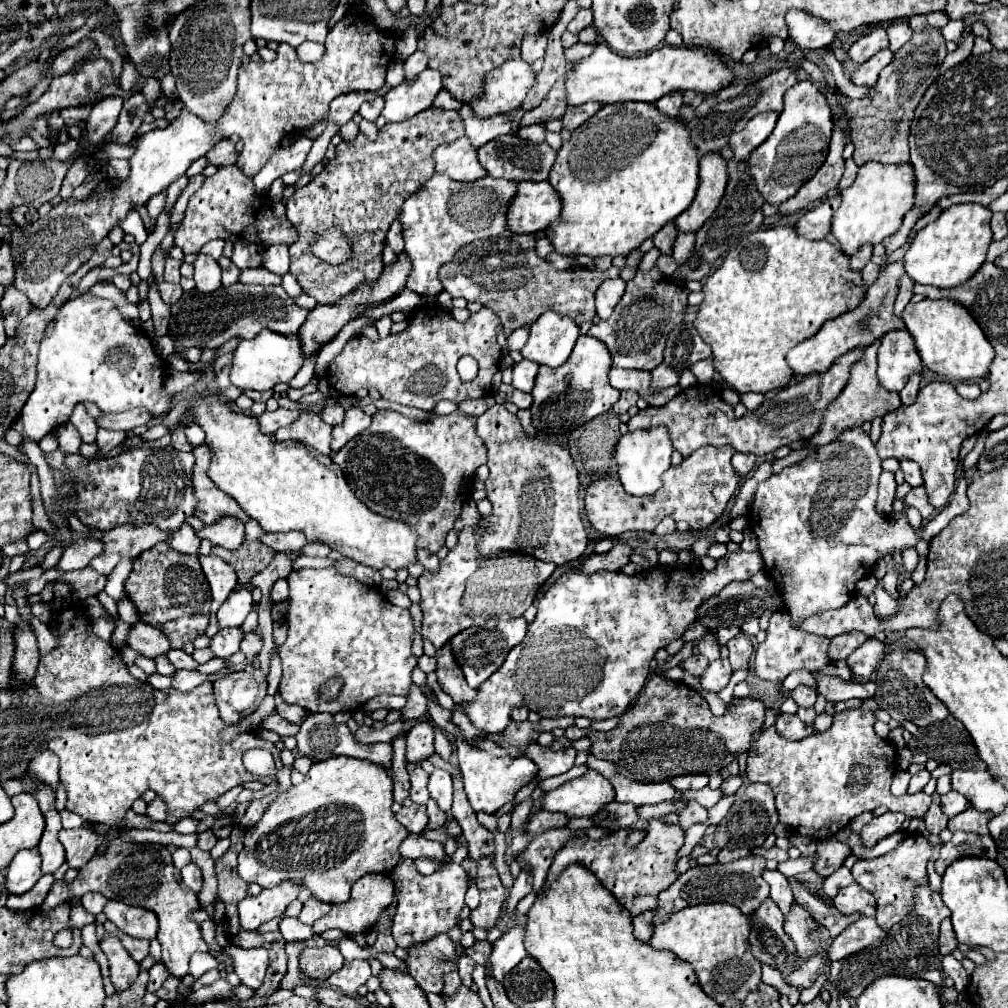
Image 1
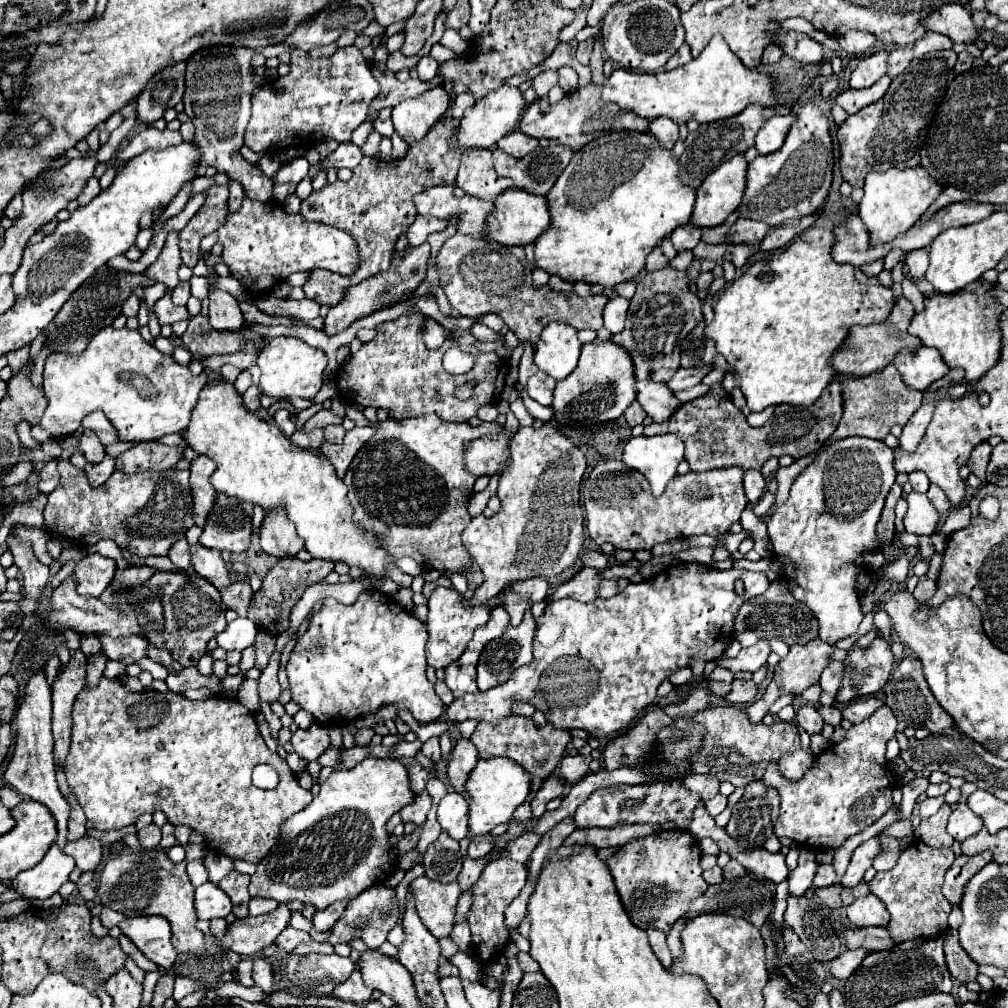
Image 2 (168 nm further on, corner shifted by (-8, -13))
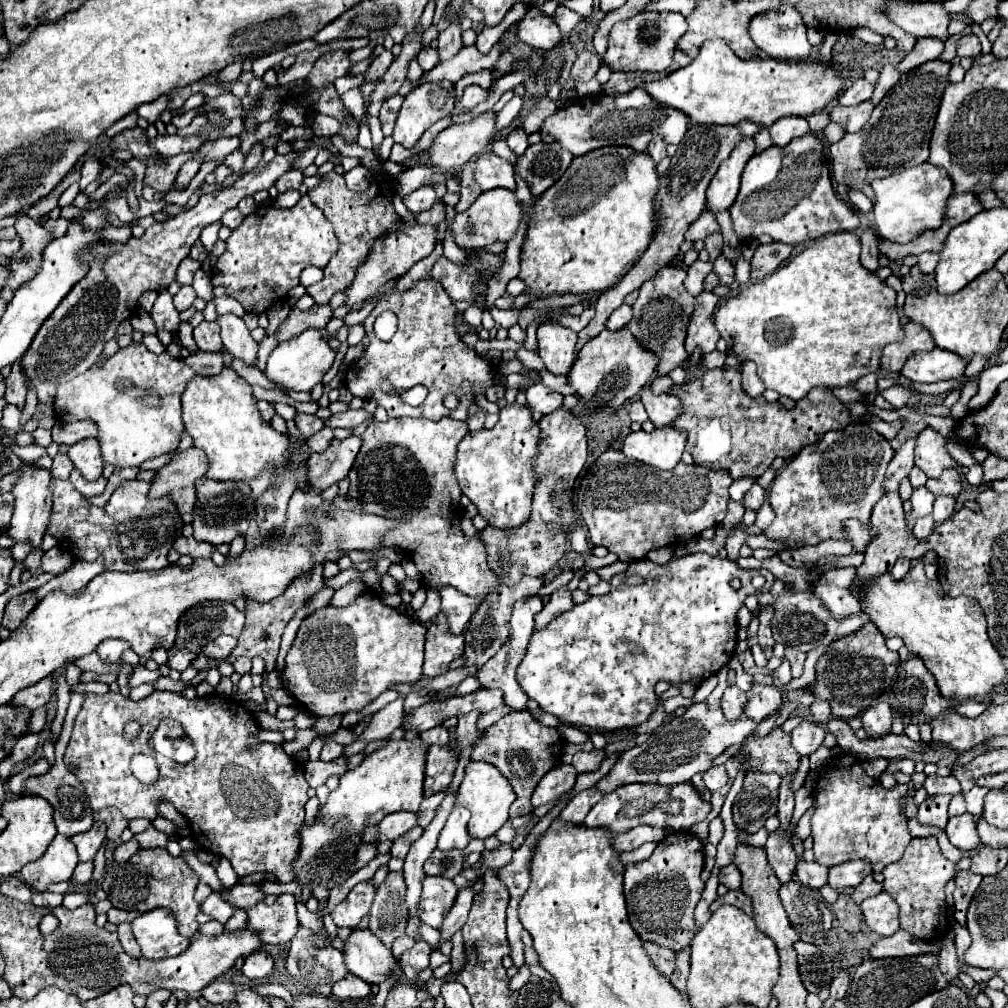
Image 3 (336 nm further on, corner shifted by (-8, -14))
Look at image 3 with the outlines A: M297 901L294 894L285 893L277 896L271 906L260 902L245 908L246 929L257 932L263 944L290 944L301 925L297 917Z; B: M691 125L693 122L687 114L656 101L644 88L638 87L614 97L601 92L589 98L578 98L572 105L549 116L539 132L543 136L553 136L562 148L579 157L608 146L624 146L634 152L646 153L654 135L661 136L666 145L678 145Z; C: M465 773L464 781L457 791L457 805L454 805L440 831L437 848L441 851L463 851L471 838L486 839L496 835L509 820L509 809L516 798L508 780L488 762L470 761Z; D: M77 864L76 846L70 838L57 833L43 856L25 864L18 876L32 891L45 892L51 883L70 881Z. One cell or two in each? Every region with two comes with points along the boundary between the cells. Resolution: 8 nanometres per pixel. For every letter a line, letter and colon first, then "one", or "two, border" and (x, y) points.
A: one
B: one
C: two, border (457, 805), (463, 806), (470, 813), (466, 828), (471, 837)
D: one

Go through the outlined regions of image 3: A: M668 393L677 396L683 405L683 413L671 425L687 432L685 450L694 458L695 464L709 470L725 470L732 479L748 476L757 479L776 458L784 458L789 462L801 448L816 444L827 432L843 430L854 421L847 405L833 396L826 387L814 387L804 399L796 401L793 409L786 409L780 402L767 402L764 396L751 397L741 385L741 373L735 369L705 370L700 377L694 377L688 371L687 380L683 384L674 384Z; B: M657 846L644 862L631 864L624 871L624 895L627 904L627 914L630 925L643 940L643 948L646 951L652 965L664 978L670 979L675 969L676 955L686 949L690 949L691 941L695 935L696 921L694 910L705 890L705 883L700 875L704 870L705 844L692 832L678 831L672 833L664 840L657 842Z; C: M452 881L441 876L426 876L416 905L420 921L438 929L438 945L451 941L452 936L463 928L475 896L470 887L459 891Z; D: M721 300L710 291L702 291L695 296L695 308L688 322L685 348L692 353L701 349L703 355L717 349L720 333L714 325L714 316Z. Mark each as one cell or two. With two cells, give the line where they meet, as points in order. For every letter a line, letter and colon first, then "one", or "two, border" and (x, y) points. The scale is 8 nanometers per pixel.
A: one
B: two, border (643, 941), (652, 941), (676, 954)
C: two, border (458, 890), (454, 902), (438, 929)
D: one

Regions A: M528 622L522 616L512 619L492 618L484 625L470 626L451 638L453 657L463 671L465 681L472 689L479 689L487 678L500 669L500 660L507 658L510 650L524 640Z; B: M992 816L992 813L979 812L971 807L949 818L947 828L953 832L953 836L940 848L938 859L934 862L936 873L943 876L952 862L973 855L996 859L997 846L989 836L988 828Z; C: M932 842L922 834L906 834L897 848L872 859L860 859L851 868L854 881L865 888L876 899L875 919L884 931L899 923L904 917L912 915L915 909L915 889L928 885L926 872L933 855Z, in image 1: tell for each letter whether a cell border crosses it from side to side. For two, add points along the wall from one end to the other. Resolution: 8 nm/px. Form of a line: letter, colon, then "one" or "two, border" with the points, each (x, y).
A: one
B: two, border (953, 833), (957, 830), (963, 830), (988, 835)
C: one

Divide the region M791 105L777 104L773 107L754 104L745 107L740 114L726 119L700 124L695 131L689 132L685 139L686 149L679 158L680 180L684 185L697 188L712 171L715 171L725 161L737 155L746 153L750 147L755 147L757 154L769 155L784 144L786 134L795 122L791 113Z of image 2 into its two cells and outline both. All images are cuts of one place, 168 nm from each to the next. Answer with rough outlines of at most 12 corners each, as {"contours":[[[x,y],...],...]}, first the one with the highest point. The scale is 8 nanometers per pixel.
{"contours":[[[754,104],[700,124],[679,158],[682,183],[700,187],[753,147],[768,119],[791,105]],[[795,115],[768,119],[756,135],[759,155],[769,155],[784,144]]]}

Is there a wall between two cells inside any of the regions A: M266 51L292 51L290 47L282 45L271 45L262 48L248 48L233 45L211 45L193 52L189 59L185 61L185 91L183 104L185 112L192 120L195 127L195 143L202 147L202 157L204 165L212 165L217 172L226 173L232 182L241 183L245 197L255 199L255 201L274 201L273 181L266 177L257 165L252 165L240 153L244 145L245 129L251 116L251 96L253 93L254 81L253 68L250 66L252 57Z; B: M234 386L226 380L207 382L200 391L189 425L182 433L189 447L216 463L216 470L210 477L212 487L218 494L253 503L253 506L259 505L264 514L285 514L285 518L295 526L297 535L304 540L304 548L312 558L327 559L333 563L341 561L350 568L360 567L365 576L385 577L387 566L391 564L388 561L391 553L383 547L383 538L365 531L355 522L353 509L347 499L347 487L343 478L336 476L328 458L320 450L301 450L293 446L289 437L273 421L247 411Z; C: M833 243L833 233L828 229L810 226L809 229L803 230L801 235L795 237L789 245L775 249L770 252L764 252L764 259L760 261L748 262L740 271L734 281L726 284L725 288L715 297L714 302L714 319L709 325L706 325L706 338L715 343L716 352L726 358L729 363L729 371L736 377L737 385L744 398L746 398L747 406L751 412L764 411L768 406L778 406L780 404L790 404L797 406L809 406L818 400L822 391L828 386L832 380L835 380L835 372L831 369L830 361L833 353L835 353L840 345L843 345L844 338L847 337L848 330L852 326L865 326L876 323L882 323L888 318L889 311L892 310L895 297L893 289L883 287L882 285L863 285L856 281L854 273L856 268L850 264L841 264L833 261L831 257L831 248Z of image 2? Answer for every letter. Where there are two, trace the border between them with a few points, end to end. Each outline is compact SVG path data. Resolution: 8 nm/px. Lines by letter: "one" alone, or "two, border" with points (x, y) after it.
A: one
B: one
C: one

